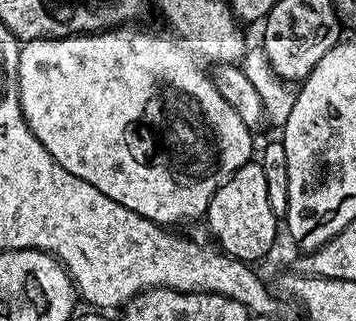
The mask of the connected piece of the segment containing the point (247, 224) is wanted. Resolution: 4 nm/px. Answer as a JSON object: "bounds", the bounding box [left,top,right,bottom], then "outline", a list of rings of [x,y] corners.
{"bounds":[205,162,277,262],"outline":[[[248,162],[245,166],[241,166],[241,170],[237,170],[222,184],[217,190],[217,194],[213,194],[213,198],[209,202],[205,213],[206,220],[208,226],[211,227],[212,234],[215,235],[216,241],[214,240],[214,243],[234,260],[256,262],[255,260],[270,254],[271,247],[275,244],[277,218],[269,206],[269,186],[265,182],[265,170],[262,163]]]}

